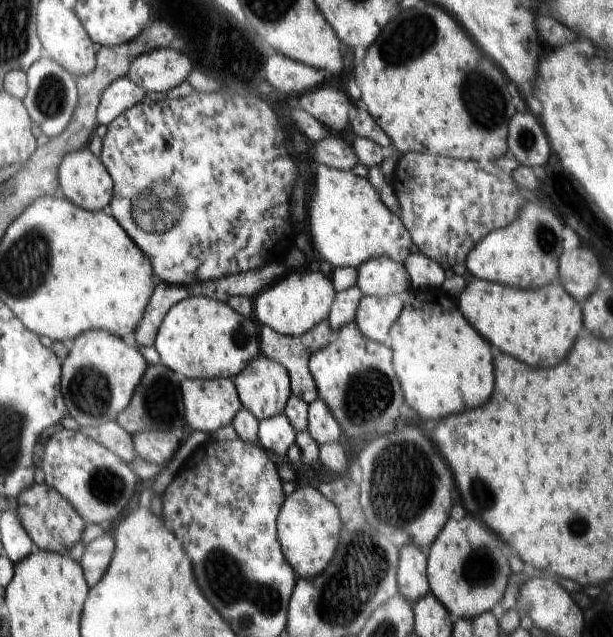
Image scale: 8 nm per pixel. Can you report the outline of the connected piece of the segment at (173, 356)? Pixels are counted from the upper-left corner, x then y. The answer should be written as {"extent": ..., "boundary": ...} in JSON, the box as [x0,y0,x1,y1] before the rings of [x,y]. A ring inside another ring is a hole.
{"extent":[154,296,258,379],"boundary":[[[190,296],[173,305],[161,321],[154,347],[160,363],[184,378],[233,379],[258,357],[258,327],[221,301]]]}

